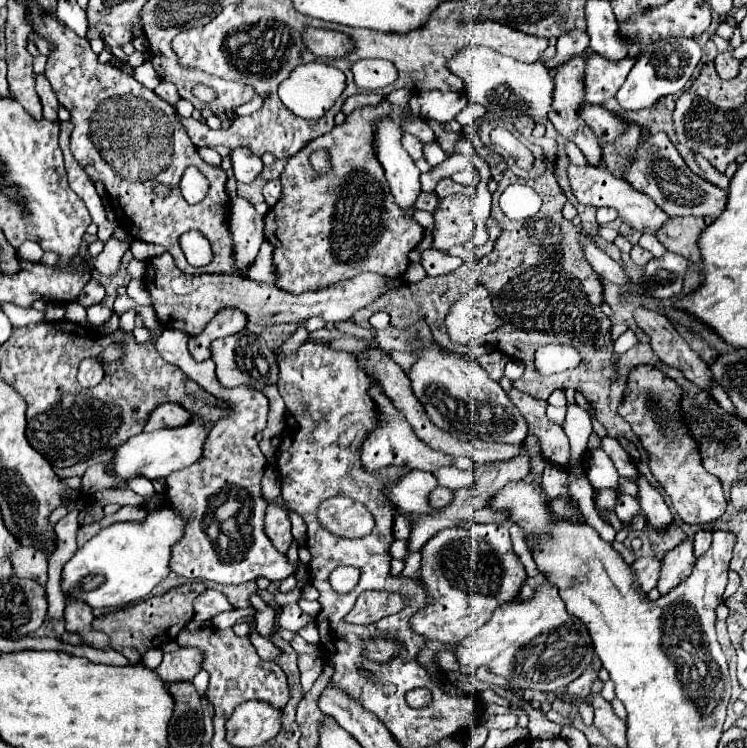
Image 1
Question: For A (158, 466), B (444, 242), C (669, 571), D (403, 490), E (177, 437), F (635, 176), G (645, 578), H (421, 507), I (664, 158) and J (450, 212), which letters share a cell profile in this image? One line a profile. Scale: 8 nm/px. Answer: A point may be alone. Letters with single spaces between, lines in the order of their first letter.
A E
B J
C
D H
F I
G

